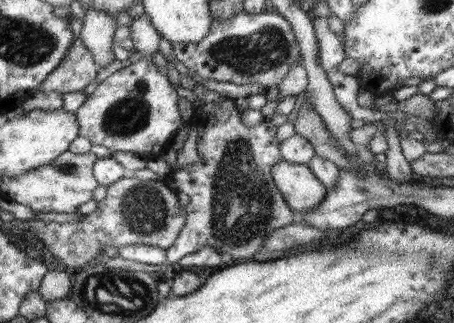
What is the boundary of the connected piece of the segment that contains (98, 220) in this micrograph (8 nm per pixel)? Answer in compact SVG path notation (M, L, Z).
M130 173L106 189L106 197L98 202L96 210L78 223L29 219L29 230L61 264L69 268L88 265L103 253L105 246L147 245L166 249L175 244L186 225L185 210L177 202L177 194L163 184L163 179L140 180Z

